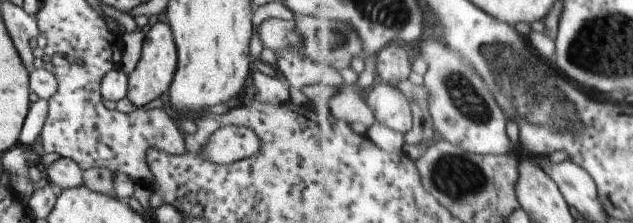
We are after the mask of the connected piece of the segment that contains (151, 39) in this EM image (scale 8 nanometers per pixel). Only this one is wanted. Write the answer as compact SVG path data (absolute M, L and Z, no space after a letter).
M157 20L143 35L139 61L136 63L136 68L127 76L126 98L134 107L142 107L150 100L162 96L169 89L176 65L176 50L168 24Z

